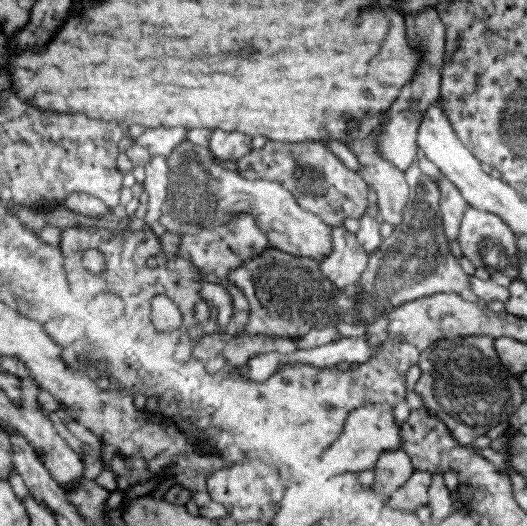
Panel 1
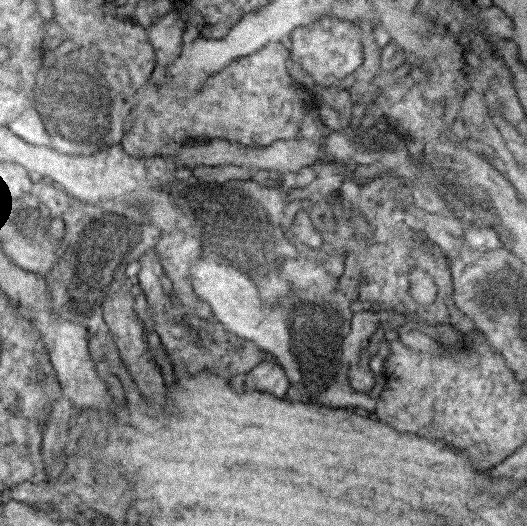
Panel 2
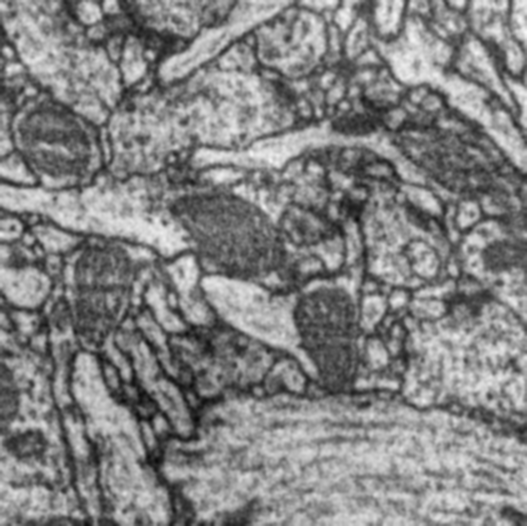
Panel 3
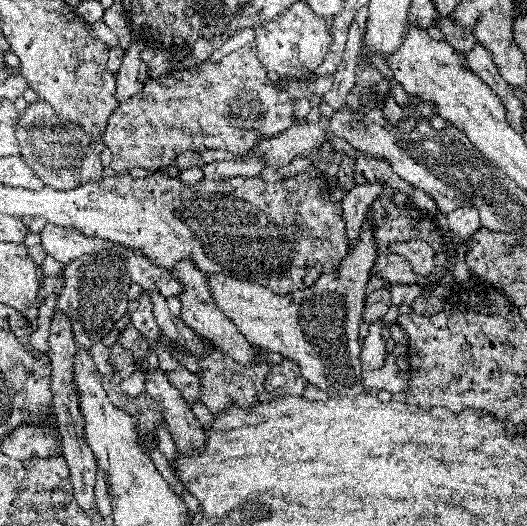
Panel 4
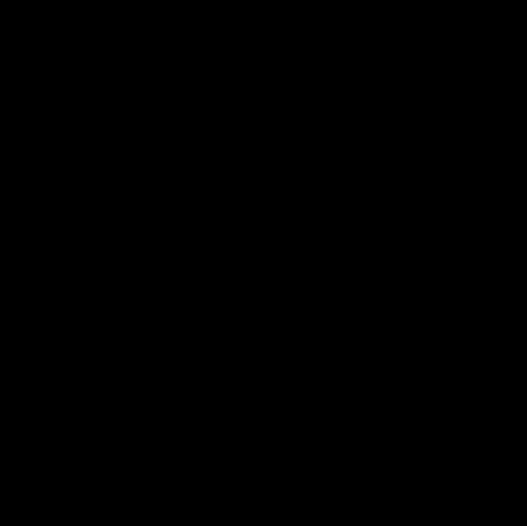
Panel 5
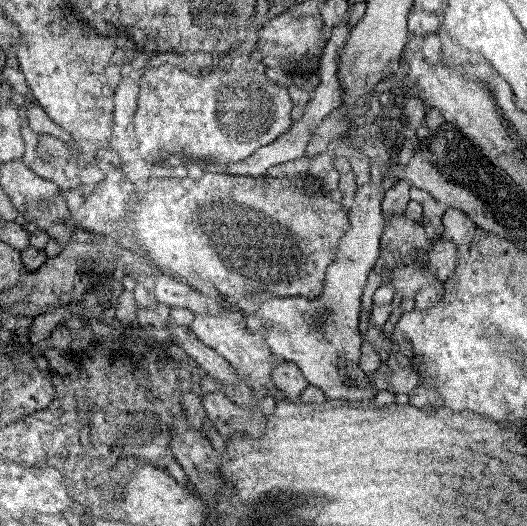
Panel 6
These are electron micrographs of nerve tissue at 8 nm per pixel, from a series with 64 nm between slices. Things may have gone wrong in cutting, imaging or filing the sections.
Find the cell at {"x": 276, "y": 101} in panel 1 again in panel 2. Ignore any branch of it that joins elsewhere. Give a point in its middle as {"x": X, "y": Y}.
{"x": 217, "y": 465}

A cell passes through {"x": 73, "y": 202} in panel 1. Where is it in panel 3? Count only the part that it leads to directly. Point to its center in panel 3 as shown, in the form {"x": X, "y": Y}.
{"x": 423, "y": 310}

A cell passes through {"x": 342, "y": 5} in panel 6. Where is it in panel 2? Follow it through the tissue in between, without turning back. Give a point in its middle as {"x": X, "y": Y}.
{"x": 349, "y": 10}

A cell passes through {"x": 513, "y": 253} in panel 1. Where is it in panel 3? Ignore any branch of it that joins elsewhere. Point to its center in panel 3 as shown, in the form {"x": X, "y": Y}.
{"x": 19, "y": 275}

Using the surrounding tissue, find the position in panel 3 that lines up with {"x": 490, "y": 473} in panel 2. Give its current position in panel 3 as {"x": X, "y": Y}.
{"x": 521, "y": 434}

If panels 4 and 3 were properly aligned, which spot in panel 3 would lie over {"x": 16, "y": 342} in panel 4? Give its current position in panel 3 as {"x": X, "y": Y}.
{"x": 16, "y": 342}

